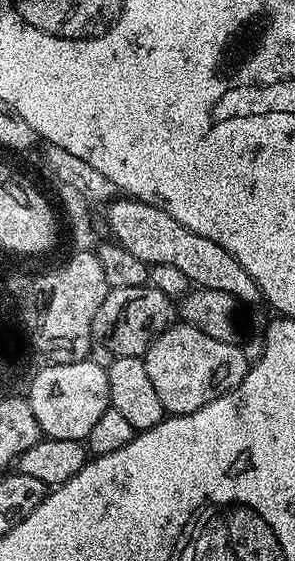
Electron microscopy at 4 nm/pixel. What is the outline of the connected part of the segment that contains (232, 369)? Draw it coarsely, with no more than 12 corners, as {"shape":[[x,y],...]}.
{"shape":[[170,324],[144,355],[166,414],[207,407],[247,375],[240,344]]}

